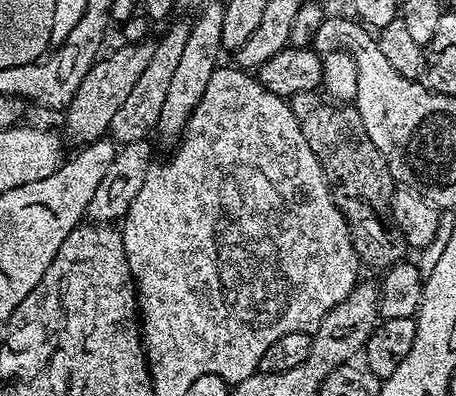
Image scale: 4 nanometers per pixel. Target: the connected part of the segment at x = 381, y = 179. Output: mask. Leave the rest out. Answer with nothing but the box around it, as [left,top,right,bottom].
[290,92,406,270]

